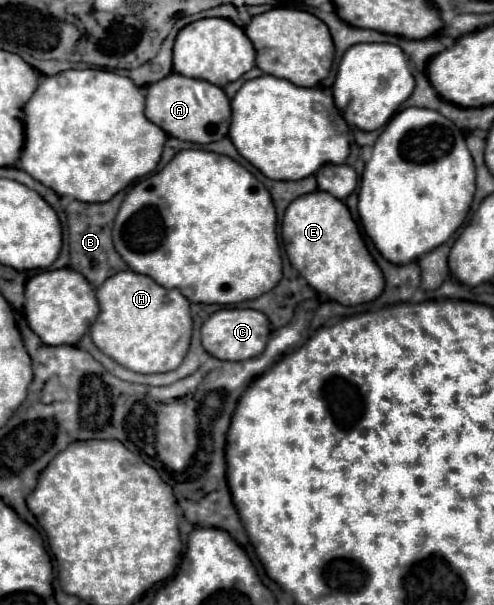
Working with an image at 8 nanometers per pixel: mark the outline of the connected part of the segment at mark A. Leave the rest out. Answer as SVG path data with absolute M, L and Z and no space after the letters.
M172 72L146 88L146 118L174 138L194 144L210 144L228 134L230 100L220 86Z

